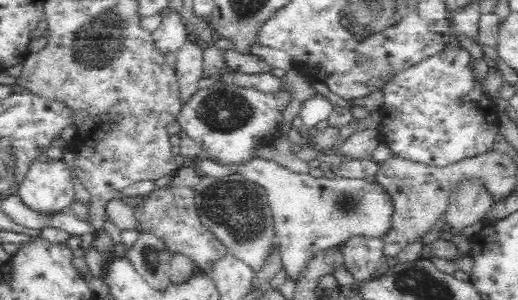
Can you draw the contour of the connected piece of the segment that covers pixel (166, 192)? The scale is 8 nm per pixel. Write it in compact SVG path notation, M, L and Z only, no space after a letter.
M178 185L152 191L144 197L140 207L131 208L131 211L134 212L138 235L146 232L158 237L170 257L174 253L188 257L193 263L194 272L211 276L214 262L222 259L228 252L226 246L205 225L202 225L195 206L195 192L190 187Z

